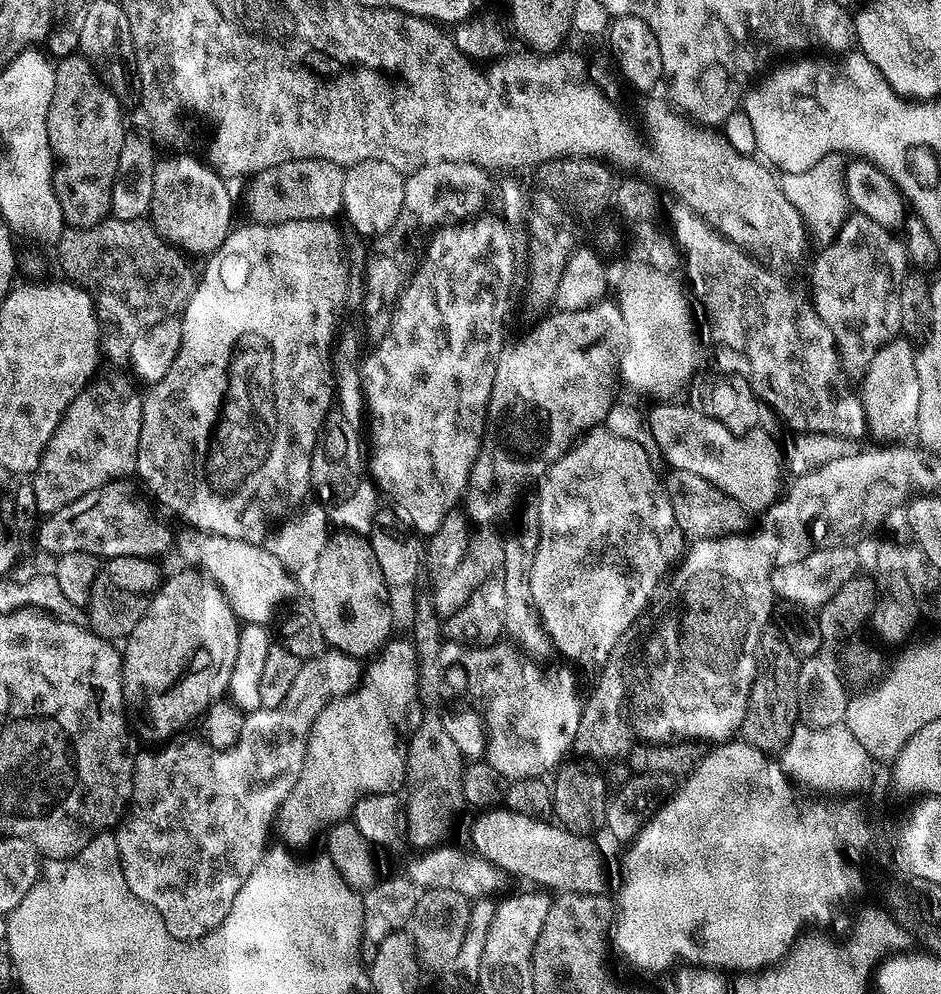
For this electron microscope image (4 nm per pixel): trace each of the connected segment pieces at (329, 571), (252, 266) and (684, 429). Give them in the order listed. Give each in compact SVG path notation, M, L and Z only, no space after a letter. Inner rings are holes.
M348 532L337 533L329 539L328 545L322 550L318 562L314 566L316 572L312 576L312 608L310 614L318 622L322 634L326 638L328 648L344 652L355 658L372 658L388 643L392 632L392 608L388 605L390 589L384 583L382 574L376 565L372 553L372 545L363 535Z
M333 221L247 223L241 228L233 227L222 242L222 246L218 246L218 250L207 257L208 265L205 266L204 273L202 271L199 273L196 287L192 290L192 297L184 305L182 315L179 317L181 345L177 357L162 379L153 383L147 389L148 393L146 391L143 393L142 434L138 438L135 475L140 476L141 485L144 483L156 495L155 503L169 508L178 519L185 520L188 523L185 525L189 529L238 542L263 545L273 525L283 521L289 513L305 503L304 495L309 495L312 486L310 462L314 446L324 429L324 419L334 408L333 347L338 337L338 325L345 311L344 303L348 300L350 264L346 259L346 252L344 256L344 240L340 237L339 230L335 228L337 225Z
M656 402L652 409L648 412L648 420L646 416L646 432L656 443L658 451L664 455L664 460L668 463L669 469L677 468L678 470L687 470L689 474L698 474L702 478L706 478L706 482L710 482L714 486L718 486L718 490L722 490L726 494L730 494L730 498L734 498L734 502L741 504L749 513L763 513L778 499L782 492L782 484L780 488L780 479L786 475L786 464L782 459L781 445L776 445L776 440L767 431L755 430L748 431L744 436L736 436L726 428L720 421L716 421L714 417L705 416L702 411L695 410L687 403L672 404L676 402Z

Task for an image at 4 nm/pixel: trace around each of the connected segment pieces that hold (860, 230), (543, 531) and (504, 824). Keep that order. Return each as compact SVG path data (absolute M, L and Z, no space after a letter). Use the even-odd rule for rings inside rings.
M849 215L836 237L819 249L812 264L816 313L834 334L840 363L849 373L856 374L866 371L870 358L901 335L898 273L904 274L910 268L904 240L868 216L871 215Z
M597 426L591 432L585 432L568 449L556 459L543 474L540 484L540 501L536 504L534 519L538 530L538 548L534 554L534 562L530 570L529 599L538 617L539 626L543 629L545 637L553 644L562 655L573 665L596 664L603 665L604 660L614 650L614 646L625 639L624 635L632 628L632 623L644 612L644 607L652 600L656 587L664 575L669 575L670 569L685 555L686 537L678 526L678 518L674 518L674 510L664 493L661 477L656 477L656 468L648 457L645 445L639 440L618 438L607 427Z
M497 806L491 810L484 810L472 824L472 844L475 855L493 865L501 873L509 872L512 876L521 876L524 880L533 880L533 885L553 893L581 892L591 896L603 893L604 888L604 860L600 852L591 843L589 837L579 836L560 827L559 823L547 820L526 818L526 814L511 812L506 807Z

